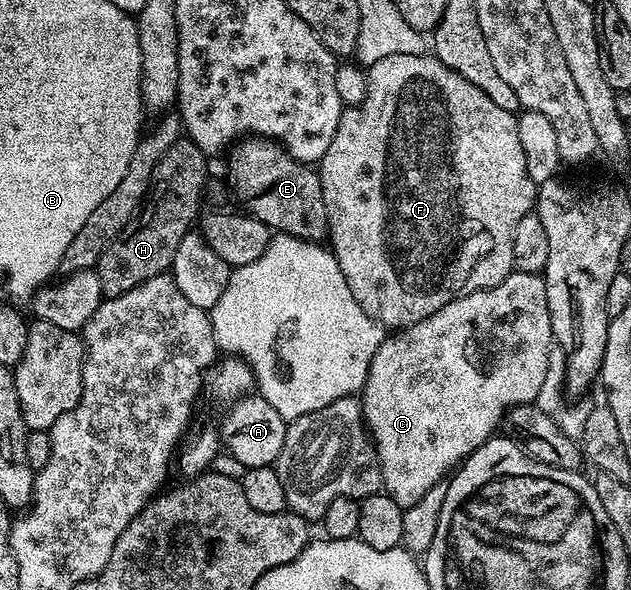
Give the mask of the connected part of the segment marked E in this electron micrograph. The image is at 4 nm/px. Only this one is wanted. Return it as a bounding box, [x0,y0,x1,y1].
[227,135,328,243]

